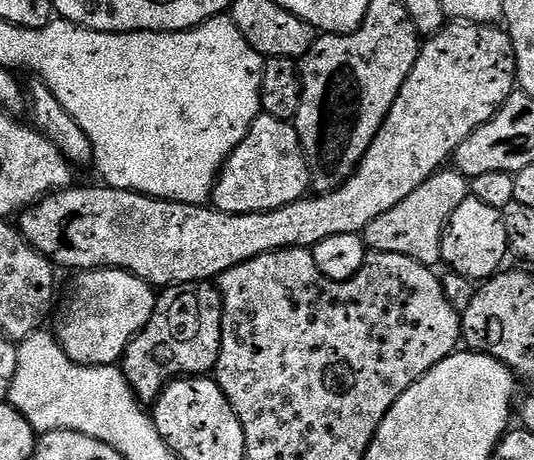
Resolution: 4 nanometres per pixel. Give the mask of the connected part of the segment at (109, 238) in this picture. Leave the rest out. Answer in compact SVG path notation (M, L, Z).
M447 24L437 34L429 35L421 43L416 64L412 68L408 80L404 80L404 88L400 88L400 96L396 96L396 104L392 104L392 108L388 112L380 132L376 132L368 152L362 157L356 169L354 169L354 175L343 186L336 188L332 192L317 196L307 196L296 200L292 204L284 204L275 210L252 212L251 214L225 214L211 208L209 205L189 206L179 202L166 202L163 198L149 198L147 194L134 194L130 190L117 190L105 184L97 184L98 186L81 186L81 184L78 184L69 190L55 190L40 199L40 201L35 202L34 205L26 207L25 210L21 211L20 217L17 219L19 222L16 222L16 226L22 237L26 239L26 243L33 250L39 250L45 258L50 259L51 263L58 268L67 266L68 269L74 270L73 272L84 270L123 270L129 274L134 274L140 280L150 283L155 288L179 286L185 282L209 282L217 280L221 278L224 272L236 268L236 264L244 264L256 256L267 254L273 250L313 248L316 244L320 244L320 240L328 240L328 236L361 234L363 230L368 228L368 224L372 224L372 220L376 220L376 216L384 216L384 212L388 212L388 208L396 208L396 204L400 204L400 200L404 200L404 196L408 196L411 192L416 192L416 188L420 188L420 184L424 184L424 180L428 180L433 174L437 174L439 170L443 169L453 159L456 148L460 148L460 144L464 144L464 140L468 140L468 136L472 136L472 132L476 132L476 128L480 128L480 124L484 124L496 116L499 108L509 100L511 94L515 93L517 73L518 69L514 59L512 40L505 29L499 28L494 24Z

